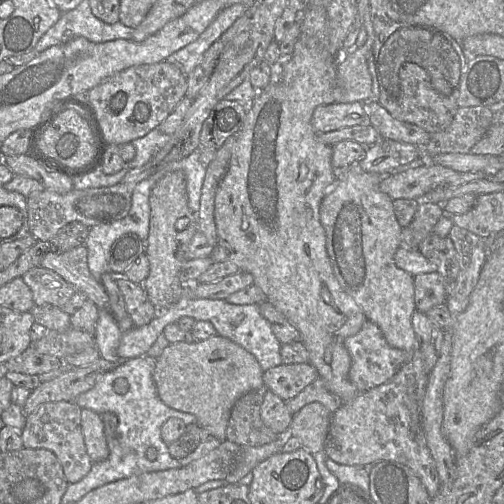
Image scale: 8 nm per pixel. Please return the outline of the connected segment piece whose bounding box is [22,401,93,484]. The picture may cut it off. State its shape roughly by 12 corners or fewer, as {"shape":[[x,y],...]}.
{"shape":[[48,402],[26,417],[23,447],[53,452],[68,484],[93,464],[81,407]]}

